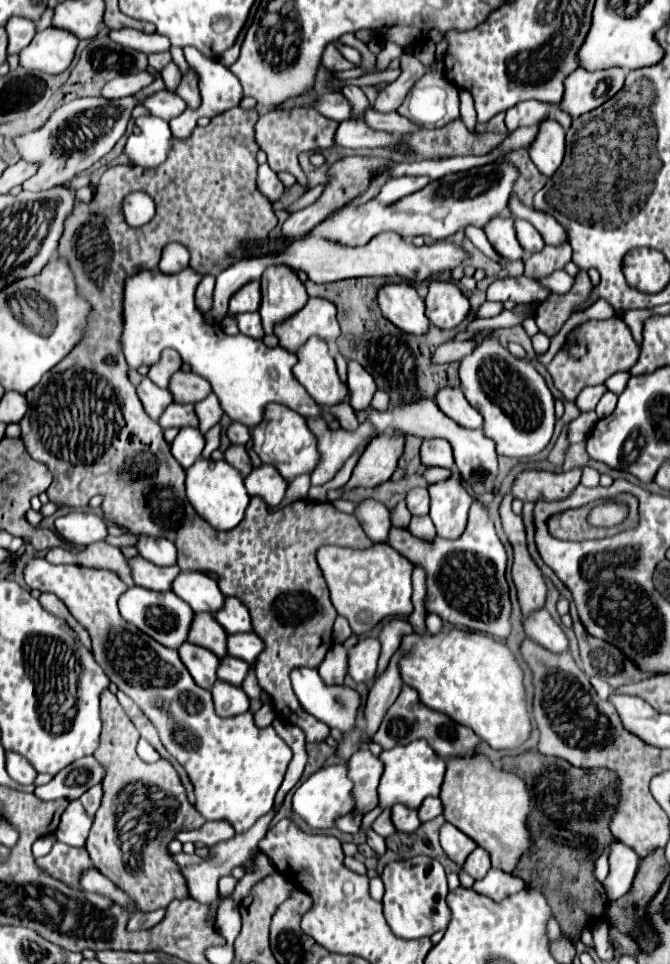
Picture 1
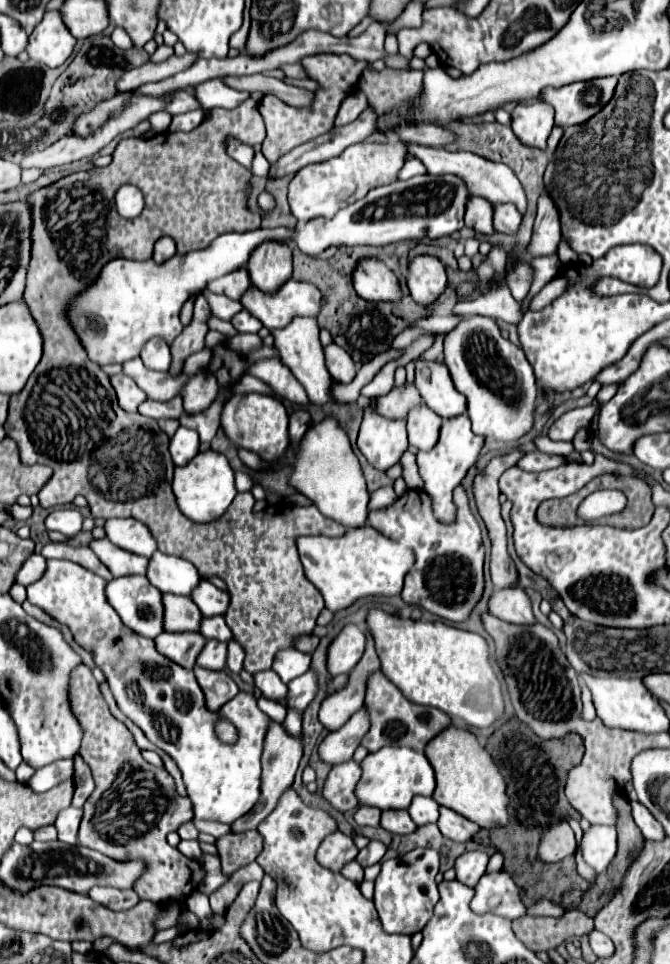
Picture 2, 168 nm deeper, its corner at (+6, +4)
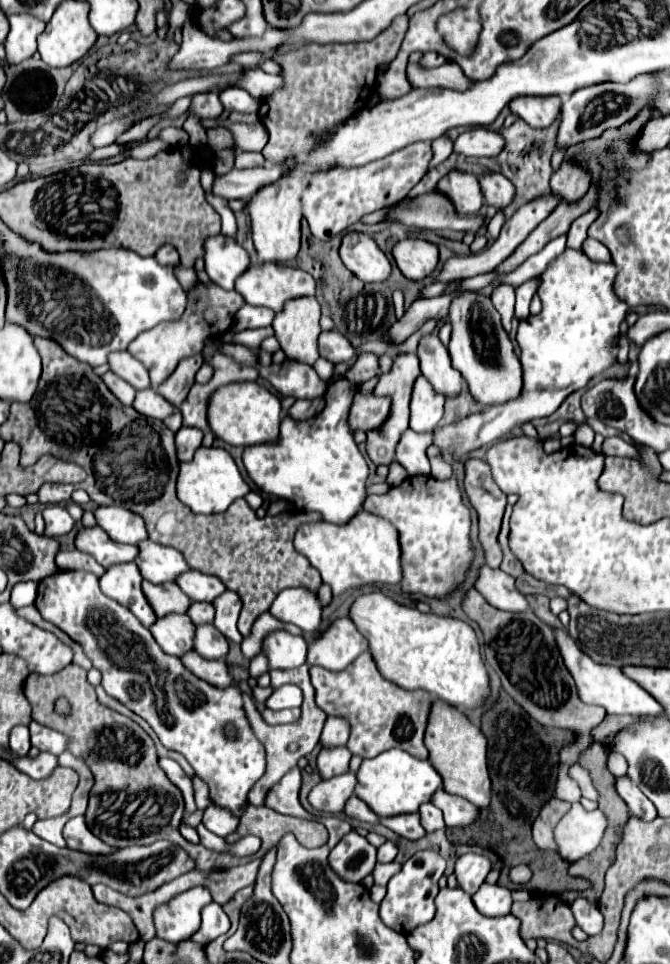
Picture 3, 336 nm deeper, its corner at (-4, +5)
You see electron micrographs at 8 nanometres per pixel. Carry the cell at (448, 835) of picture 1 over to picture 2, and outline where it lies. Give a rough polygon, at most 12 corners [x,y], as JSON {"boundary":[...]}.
{"boundary":[[440,806],[438,828],[454,842],[480,830],[458,812]]}

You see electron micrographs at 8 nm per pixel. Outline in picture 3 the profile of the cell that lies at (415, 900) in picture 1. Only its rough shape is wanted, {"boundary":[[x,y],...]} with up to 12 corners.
{"boundary":[[414,853],[388,881],[382,921],[408,935],[436,915],[446,859]]}

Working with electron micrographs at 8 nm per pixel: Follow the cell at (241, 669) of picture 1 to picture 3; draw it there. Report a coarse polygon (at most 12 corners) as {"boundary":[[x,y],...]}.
{"boundary":[[198,625],[194,651],[226,659],[228,639],[214,625]]}

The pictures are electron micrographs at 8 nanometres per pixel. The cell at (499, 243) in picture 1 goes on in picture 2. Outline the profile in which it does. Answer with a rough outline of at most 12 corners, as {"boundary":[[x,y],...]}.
{"boundary":[[470,196],[464,222],[490,234],[492,206],[486,198]]}

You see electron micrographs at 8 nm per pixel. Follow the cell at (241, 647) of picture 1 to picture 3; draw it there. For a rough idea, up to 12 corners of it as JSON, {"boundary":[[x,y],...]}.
{"boundary":[[192,603],[188,617],[194,625],[212,623],[216,609]]}

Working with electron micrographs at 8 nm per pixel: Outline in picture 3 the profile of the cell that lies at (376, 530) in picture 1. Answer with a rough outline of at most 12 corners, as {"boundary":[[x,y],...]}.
{"boundary":[[336,381],[310,421],[284,417],[280,445],[244,449],[254,483],[344,525],[368,463]]}

